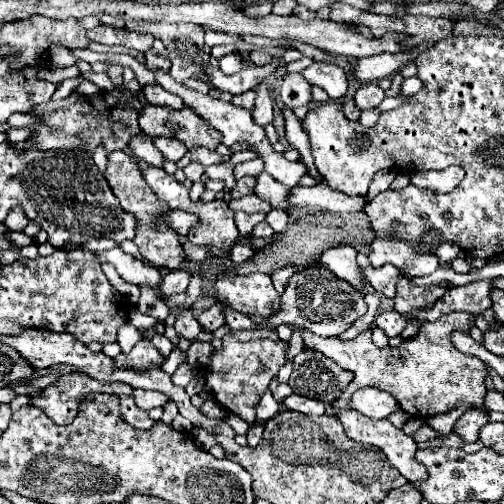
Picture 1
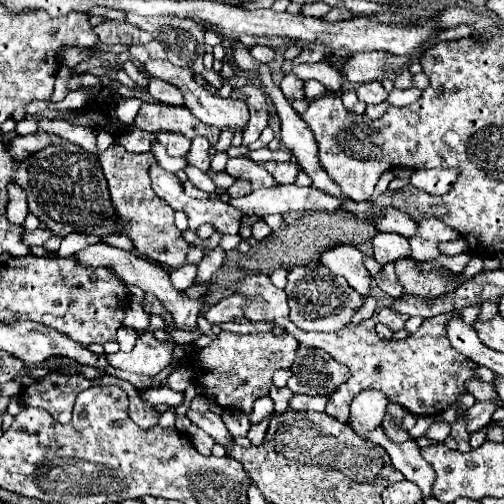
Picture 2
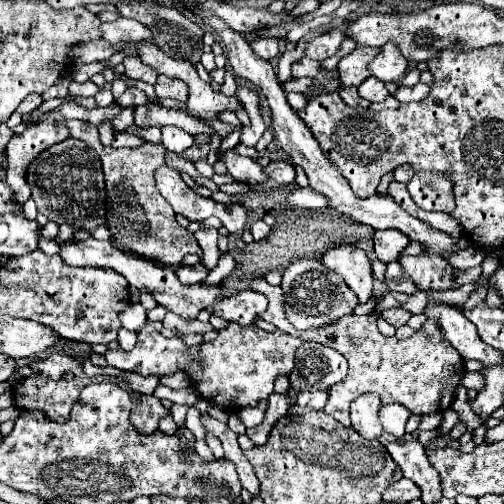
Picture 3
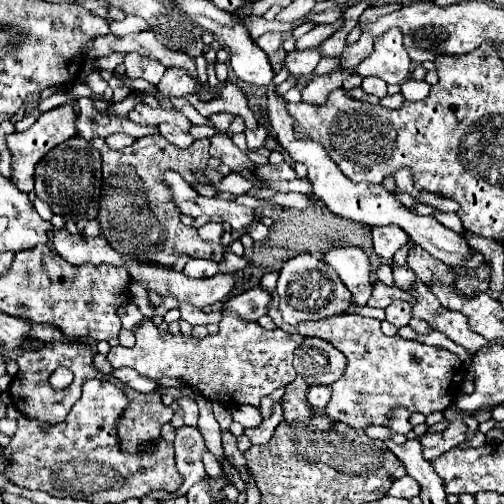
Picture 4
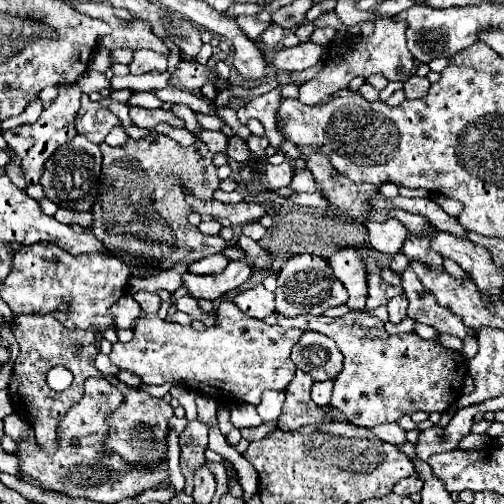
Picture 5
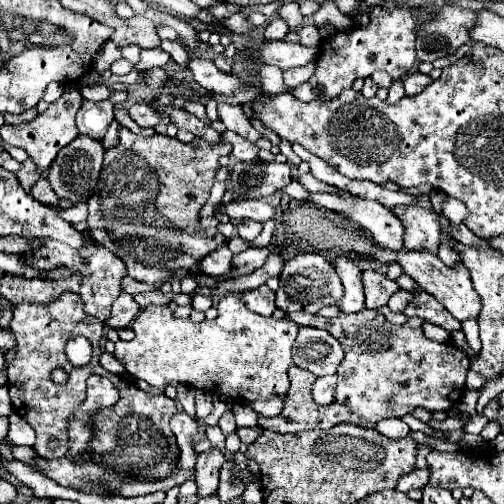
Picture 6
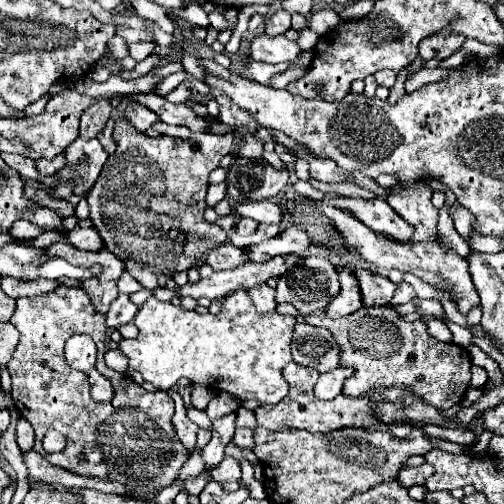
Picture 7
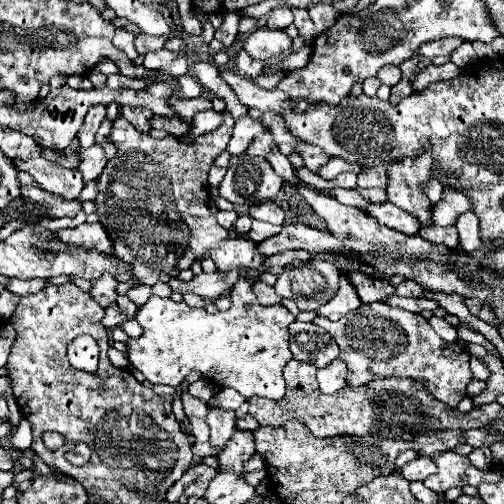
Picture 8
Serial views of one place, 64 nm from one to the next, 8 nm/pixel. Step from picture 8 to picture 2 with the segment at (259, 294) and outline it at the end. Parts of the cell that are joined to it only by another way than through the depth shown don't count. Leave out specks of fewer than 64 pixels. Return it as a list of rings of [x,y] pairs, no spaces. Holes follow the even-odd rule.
[[[234,294],[228,298],[222,298],[220,302],[212,304],[206,312],[204,318],[214,326],[214,324],[222,324],[222,322],[232,322],[236,316],[244,316],[244,298]]]

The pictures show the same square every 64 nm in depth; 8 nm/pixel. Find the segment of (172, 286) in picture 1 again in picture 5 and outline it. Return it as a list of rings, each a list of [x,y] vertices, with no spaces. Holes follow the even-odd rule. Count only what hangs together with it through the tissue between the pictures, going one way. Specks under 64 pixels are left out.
[[[212,254],[212,256],[208,256],[208,258],[202,258],[202,260],[192,262],[192,264],[188,266],[188,272],[206,276],[206,274],[218,274],[218,272],[222,272],[226,266],[228,266],[228,258],[226,258],[224,254]]]

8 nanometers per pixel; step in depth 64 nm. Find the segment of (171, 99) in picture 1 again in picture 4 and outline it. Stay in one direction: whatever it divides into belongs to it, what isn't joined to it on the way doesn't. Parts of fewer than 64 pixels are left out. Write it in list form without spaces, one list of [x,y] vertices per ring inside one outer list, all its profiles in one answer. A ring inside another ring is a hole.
[[[172,68],[172,70],[166,70],[162,80],[156,84],[158,92],[162,96],[168,96],[168,98],[174,98],[174,96],[186,96],[186,94],[192,94],[194,88],[196,88],[196,82],[194,78],[180,70],[180,68]]]

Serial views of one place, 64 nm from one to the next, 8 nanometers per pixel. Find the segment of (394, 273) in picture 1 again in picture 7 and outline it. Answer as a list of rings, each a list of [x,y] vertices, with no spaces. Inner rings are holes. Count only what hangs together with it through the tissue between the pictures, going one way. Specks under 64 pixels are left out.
[[[410,300],[408,304],[402,306],[402,314],[420,314],[420,316],[426,316],[426,318],[438,318],[442,322],[448,324],[448,318],[444,314],[444,308],[438,300]]]

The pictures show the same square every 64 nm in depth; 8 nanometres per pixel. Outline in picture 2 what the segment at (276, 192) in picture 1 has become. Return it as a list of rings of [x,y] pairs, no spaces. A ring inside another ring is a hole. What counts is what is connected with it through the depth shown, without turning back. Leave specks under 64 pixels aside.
[[[230,158],[226,172],[234,178],[246,178],[252,182],[252,188],[272,188],[276,186],[276,180],[266,172],[264,166],[248,160],[248,158]]]

